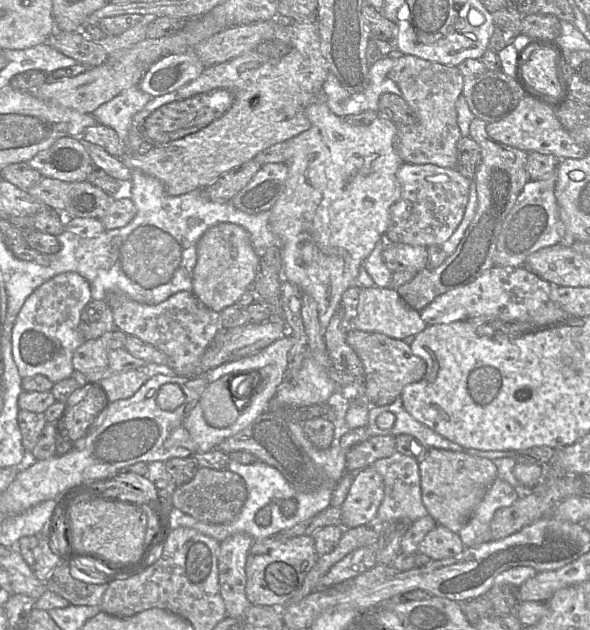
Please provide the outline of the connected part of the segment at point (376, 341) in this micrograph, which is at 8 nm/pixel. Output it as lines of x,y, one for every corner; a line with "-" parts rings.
348,328
346,342
363,364
365,374
365,401
370,405
385,406
401,396
408,384
419,382
426,373
426,363
416,356
404,340
390,338
376,332

